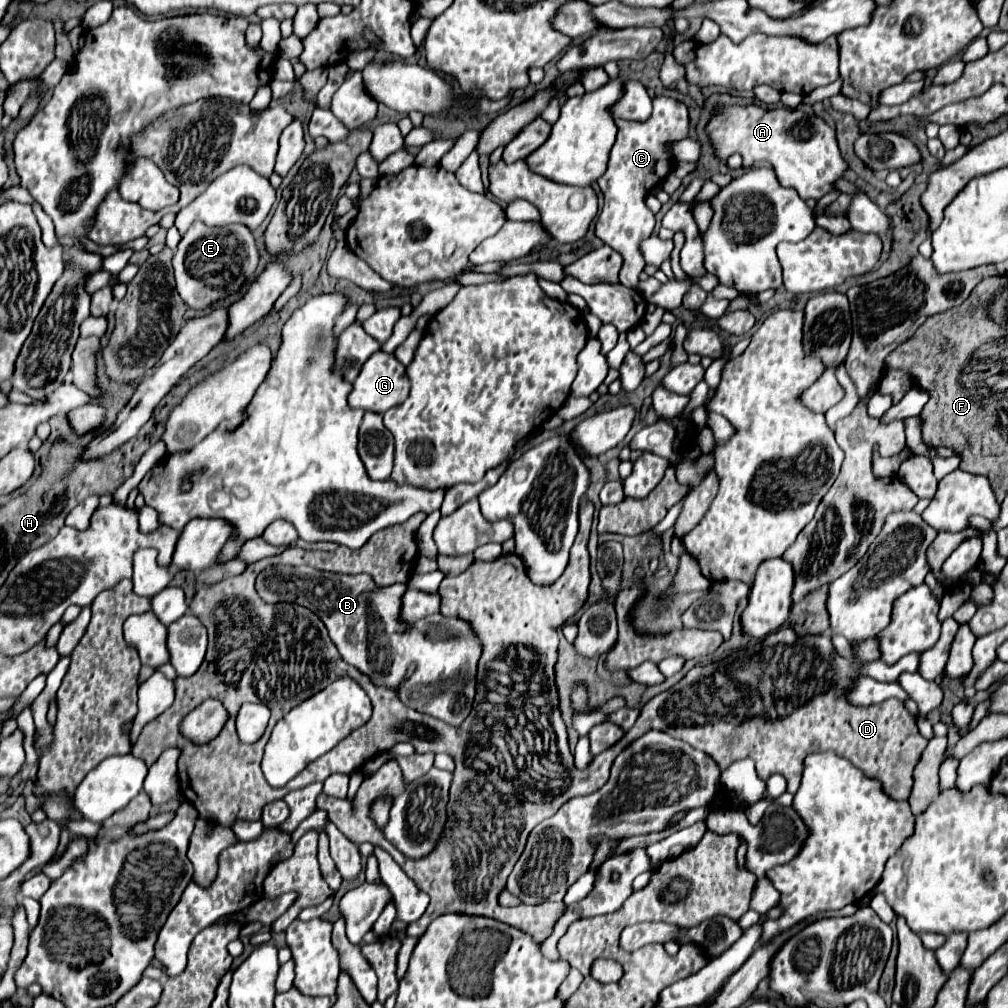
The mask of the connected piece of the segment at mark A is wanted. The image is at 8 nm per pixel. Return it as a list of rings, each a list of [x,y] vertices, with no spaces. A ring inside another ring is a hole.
[[[755,103],[723,105],[713,111],[709,123],[705,125],[705,133],[719,161],[739,153],[743,157],[745,169],[759,163],[769,163],[775,169],[781,185],[795,187],[805,201],[811,197],[821,199],[833,189],[833,183],[845,171],[845,161],[841,159],[837,147],[835,129],[831,129],[821,117],[811,117],[799,109],[765,109]]]

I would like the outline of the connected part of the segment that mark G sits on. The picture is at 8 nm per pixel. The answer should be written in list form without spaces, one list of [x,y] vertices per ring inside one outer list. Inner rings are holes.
[[[377,351],[371,355],[371,359],[363,365],[359,377],[353,383],[353,391],[349,395],[349,405],[355,409],[365,409],[365,411],[375,411],[375,413],[385,413],[387,409],[403,403],[409,395],[409,379],[405,375],[405,365],[397,361],[393,353]]]

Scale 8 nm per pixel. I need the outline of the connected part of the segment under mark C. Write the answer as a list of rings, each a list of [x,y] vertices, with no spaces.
[[[655,97],[653,99],[653,113],[647,121],[627,121],[615,119],[619,129],[617,141],[611,149],[611,159],[607,165],[605,175],[597,179],[605,203],[595,225],[597,237],[605,241],[605,245],[613,247],[623,255],[623,269],[619,273],[619,281],[629,289],[637,287],[639,273],[645,267],[643,253],[639,253],[639,245],[653,233],[655,215],[647,209],[645,197],[647,193],[657,187],[673,167],[673,157],[667,151],[665,143],[685,139],[689,133],[689,115],[685,103],[673,97]]]

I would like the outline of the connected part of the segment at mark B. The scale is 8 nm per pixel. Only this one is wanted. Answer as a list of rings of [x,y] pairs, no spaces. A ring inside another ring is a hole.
[[[271,565],[263,569],[257,575],[257,593],[267,603],[299,603],[303,607],[309,607],[329,629],[329,637],[339,649],[339,655],[345,663],[357,667],[361,673],[369,675],[375,685],[385,687],[397,687],[403,675],[407,675],[407,683],[403,689],[399,689],[401,701],[419,711],[427,713],[431,717],[437,717],[449,725],[459,727],[467,713],[471,713],[473,701],[475,701],[475,689],[477,689],[477,663],[481,657],[481,641],[475,637],[475,631],[471,629],[469,621],[457,619],[457,617],[443,617],[433,615],[425,617],[413,625],[399,625],[397,615],[401,607],[401,597],[405,593],[405,583],[395,583],[389,587],[379,587],[373,583],[369,575],[341,575],[341,573],[325,573],[317,571],[313,567],[287,567],[287,565]],[[349,631],[357,633],[357,643],[351,645],[347,641]]]

